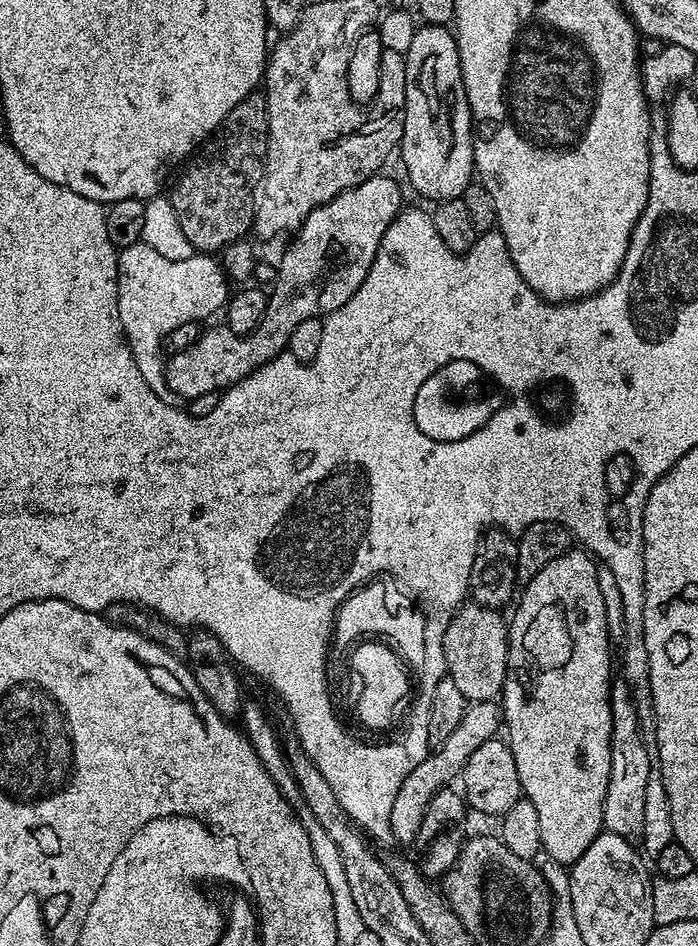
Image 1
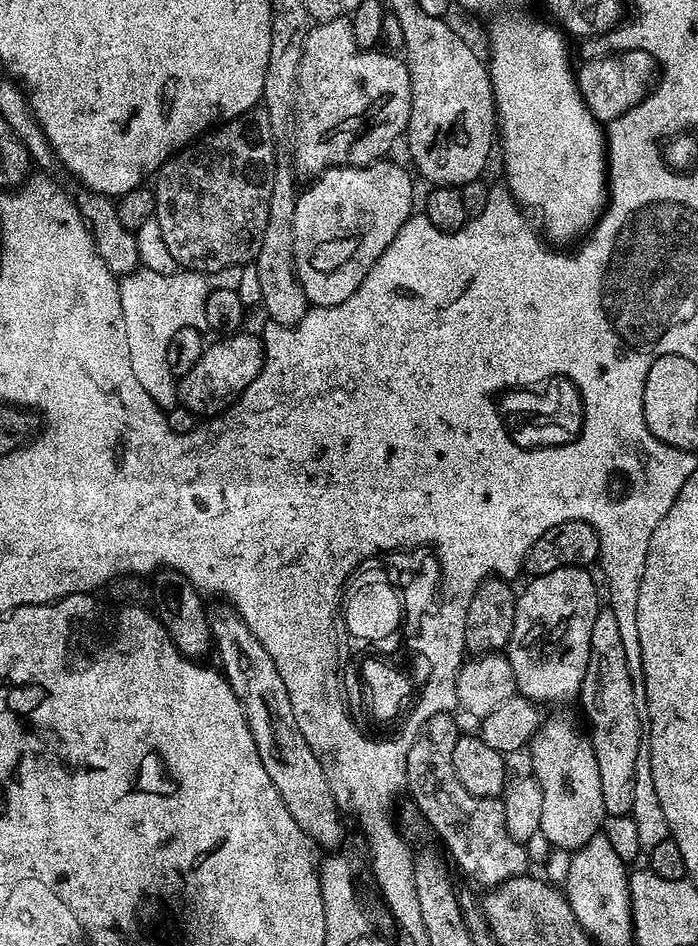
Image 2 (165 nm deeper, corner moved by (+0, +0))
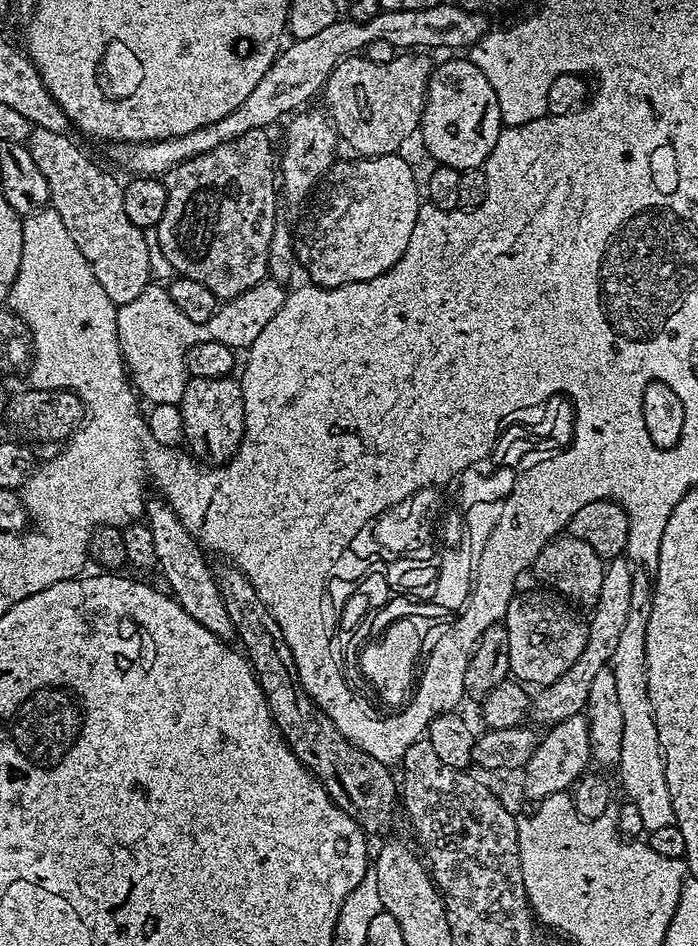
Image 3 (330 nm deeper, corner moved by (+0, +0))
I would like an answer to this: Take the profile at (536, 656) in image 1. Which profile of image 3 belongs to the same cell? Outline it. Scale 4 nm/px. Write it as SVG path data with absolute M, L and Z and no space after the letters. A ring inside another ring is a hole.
M517 591L502 621L508 630L511 675L528 686L547 686L562 678L586 646L587 623L579 620L559 595L548 592Z

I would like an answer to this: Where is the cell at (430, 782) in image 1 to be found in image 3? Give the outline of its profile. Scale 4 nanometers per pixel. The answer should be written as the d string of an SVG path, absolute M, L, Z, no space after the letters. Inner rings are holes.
M617 558L607 561L602 578L602 590L597 594L594 607L591 609L592 617L587 617L588 633L586 646L582 646L582 654L578 654L578 662L570 666L562 678L553 684L541 687L535 693L530 704L531 719L536 719L537 725L551 726L558 722L566 722L570 718L581 715L587 706L587 694L598 670L609 667L614 650L618 647L618 637L626 627L626 618L630 618L630 594L632 593L633 565L627 559Z

